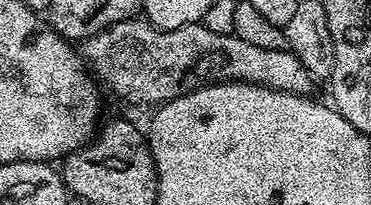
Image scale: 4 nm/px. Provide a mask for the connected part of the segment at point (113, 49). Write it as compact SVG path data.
M144 18L120 20L99 34L86 38L80 45L79 52L88 71L106 89L109 87L115 95L126 96L137 104L160 106L168 100L179 98L184 92L194 92L195 89L206 88L209 84L226 84L228 80L242 80L244 84L258 84L296 96L308 96L311 92L310 74L293 52L284 49L263 50L263 46L243 42L243 38L233 34L215 34L215 30L207 30L204 22L179 26L179 30L163 30Z

